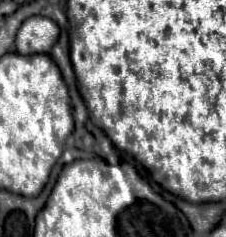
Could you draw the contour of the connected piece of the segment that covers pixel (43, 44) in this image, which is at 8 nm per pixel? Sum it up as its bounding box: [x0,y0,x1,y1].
[17,16,59,56]

